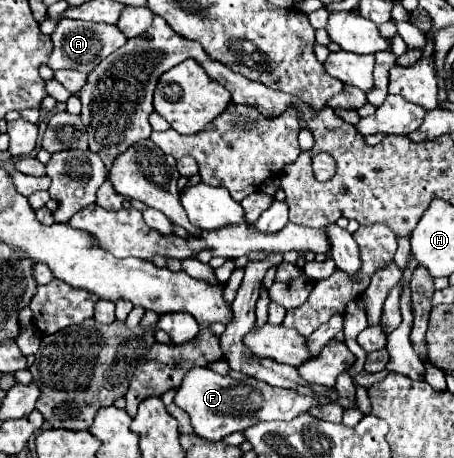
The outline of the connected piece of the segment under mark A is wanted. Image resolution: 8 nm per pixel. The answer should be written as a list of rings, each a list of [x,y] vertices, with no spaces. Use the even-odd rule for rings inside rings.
[[[61,19],[53,39],[53,53],[49,57],[49,67],[53,71],[57,69],[77,69],[83,73],[91,73],[107,55],[111,55],[115,49],[125,45],[125,37],[121,31],[117,31],[115,25],[109,23],[87,23],[87,21],[73,21],[73,19]]]

